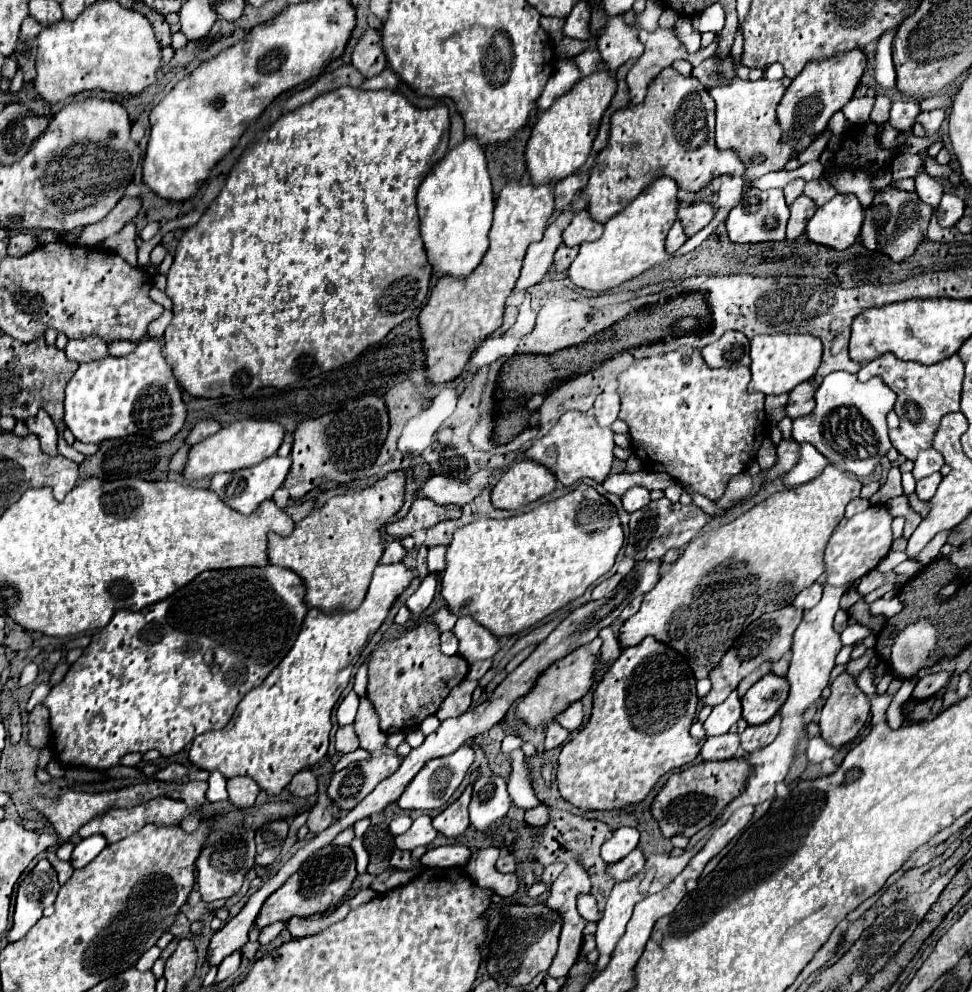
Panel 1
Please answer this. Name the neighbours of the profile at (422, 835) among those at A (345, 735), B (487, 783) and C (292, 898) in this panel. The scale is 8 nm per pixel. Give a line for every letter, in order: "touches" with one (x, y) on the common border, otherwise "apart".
A: apart
B: apart
C: apart

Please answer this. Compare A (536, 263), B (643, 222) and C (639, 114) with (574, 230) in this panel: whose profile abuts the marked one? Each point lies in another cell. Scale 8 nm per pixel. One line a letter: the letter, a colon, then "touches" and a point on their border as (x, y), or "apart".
A: touches (568, 223)
B: touches (596, 239)
C: touches (592, 217)

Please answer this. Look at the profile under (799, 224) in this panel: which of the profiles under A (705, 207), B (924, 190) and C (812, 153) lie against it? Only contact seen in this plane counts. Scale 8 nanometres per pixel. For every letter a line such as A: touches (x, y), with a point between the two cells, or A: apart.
A: apart
B: apart
C: apart

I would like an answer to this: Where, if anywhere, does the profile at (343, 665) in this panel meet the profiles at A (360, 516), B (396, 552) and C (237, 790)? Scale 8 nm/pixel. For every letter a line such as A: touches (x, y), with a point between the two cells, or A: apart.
A: touches (351, 610)
B: touches (389, 563)
C: touches (247, 776)

